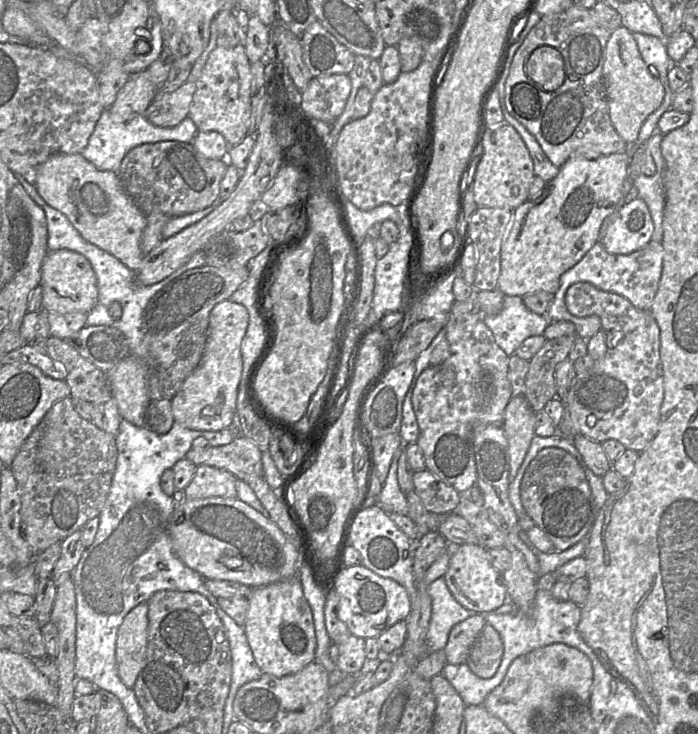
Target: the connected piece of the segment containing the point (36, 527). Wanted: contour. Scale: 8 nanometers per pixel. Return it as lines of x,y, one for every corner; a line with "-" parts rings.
71,397
53,404
10,465
21,500
21,534
35,557
99,516
109,494
116,461
115,435
81,418

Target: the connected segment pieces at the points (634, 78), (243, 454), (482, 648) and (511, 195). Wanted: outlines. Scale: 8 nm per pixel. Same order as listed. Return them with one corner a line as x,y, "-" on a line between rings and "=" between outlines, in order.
623,26
613,31
606,44
603,79
611,123
629,149
633,149
638,144
637,138
643,122
662,104
665,90
658,73
653,72
651,75
642,60
633,34
=
235,437
231,443
223,446
191,449
185,456
196,466
224,469
245,482
263,477
261,457
262,451
247,437
=
486,624
473,643
467,665
482,679
490,679
496,673
503,655
503,642
500,634
490,624
=
508,123
490,126
484,137
484,153
474,183
474,200
478,207
515,210
528,200
534,179
534,166
529,150
519,133

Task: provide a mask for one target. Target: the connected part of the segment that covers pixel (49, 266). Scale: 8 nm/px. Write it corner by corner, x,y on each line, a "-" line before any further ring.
71,250
47,252
42,264
40,286
42,309
46,312
88,313
98,303
97,278
91,264
83,255

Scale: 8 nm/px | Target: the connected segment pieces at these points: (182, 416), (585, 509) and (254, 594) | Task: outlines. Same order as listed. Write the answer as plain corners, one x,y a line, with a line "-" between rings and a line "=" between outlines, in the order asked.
224,300
214,306
201,361
171,400
174,421
199,431
219,431
231,426
237,412
237,393
243,369
241,344
248,322
248,311
241,304
=
557,447
543,448
529,463
521,481
520,496
526,514
553,543
555,551
566,550
587,537
599,511
581,465
570,453
=
298,577
252,588
243,626
254,660
262,673
275,677
294,674
315,660
316,636
311,609

